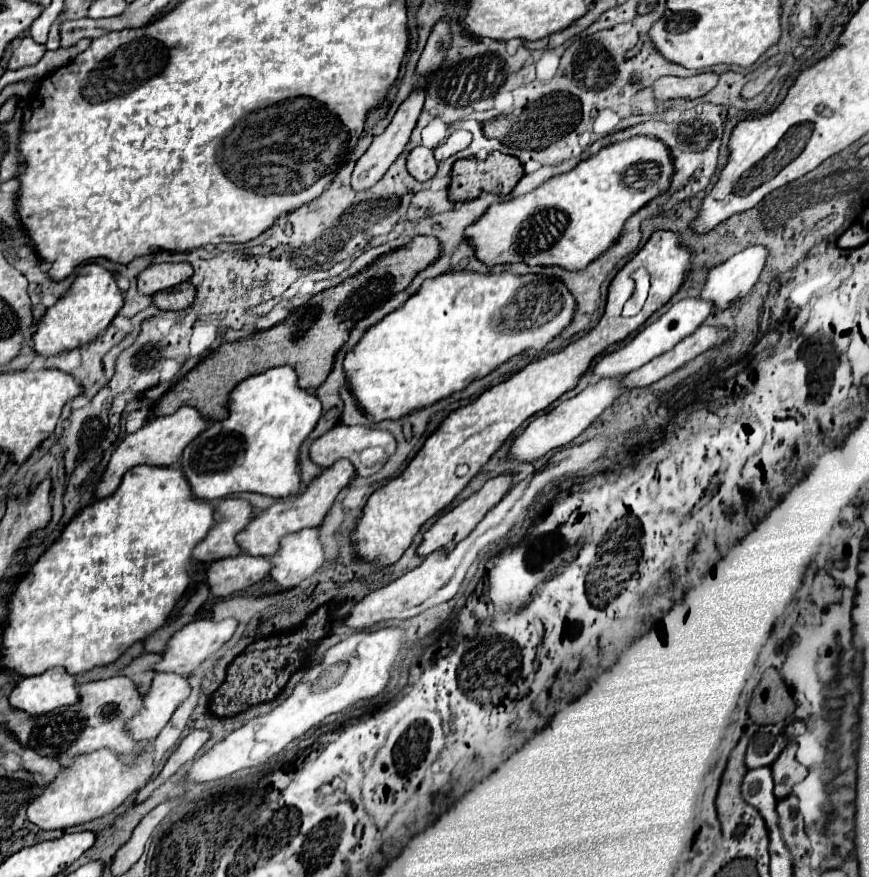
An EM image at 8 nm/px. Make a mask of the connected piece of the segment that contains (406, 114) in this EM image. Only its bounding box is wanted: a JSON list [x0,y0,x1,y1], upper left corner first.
[351,87,425,191]

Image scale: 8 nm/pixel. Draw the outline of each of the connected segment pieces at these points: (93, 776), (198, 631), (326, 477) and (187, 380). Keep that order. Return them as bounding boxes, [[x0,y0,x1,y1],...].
[[27,747,153,831],[157,619,239,675],[239,459,355,555],[153,237,441,421]]

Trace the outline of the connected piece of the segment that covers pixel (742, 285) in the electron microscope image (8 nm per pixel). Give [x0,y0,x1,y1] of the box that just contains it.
[701,245,771,309]

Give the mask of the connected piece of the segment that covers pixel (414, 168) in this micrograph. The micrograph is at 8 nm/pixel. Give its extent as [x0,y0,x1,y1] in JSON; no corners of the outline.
[407,147,437,181]

